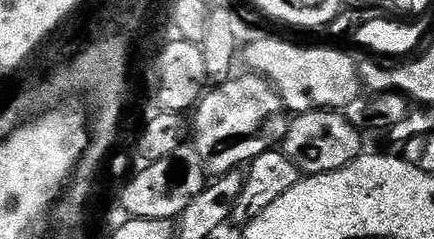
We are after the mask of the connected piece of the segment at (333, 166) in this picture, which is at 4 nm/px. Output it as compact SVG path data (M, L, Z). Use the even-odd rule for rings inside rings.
M309 110L303 114L295 114L289 119L286 137L282 139L280 148L296 164L302 175L336 172L344 168L352 160L363 153L363 131L358 130L348 121L345 113L337 110Z

